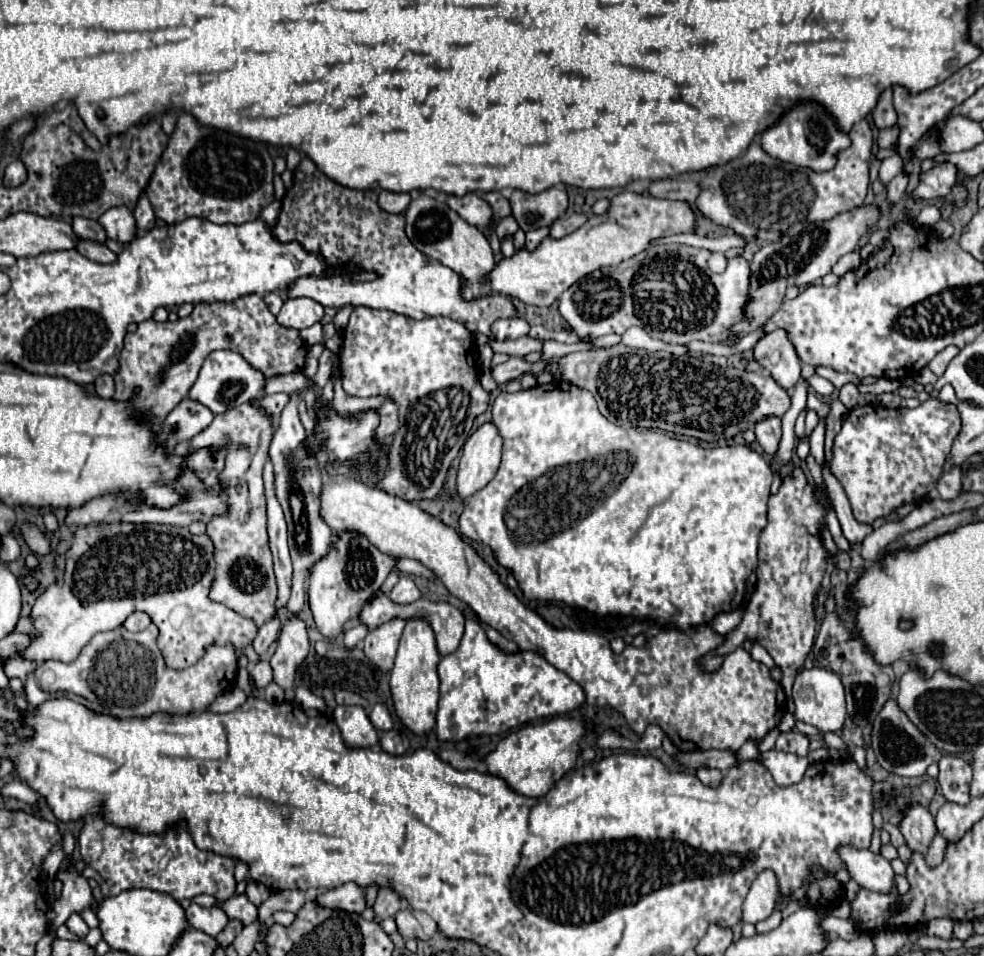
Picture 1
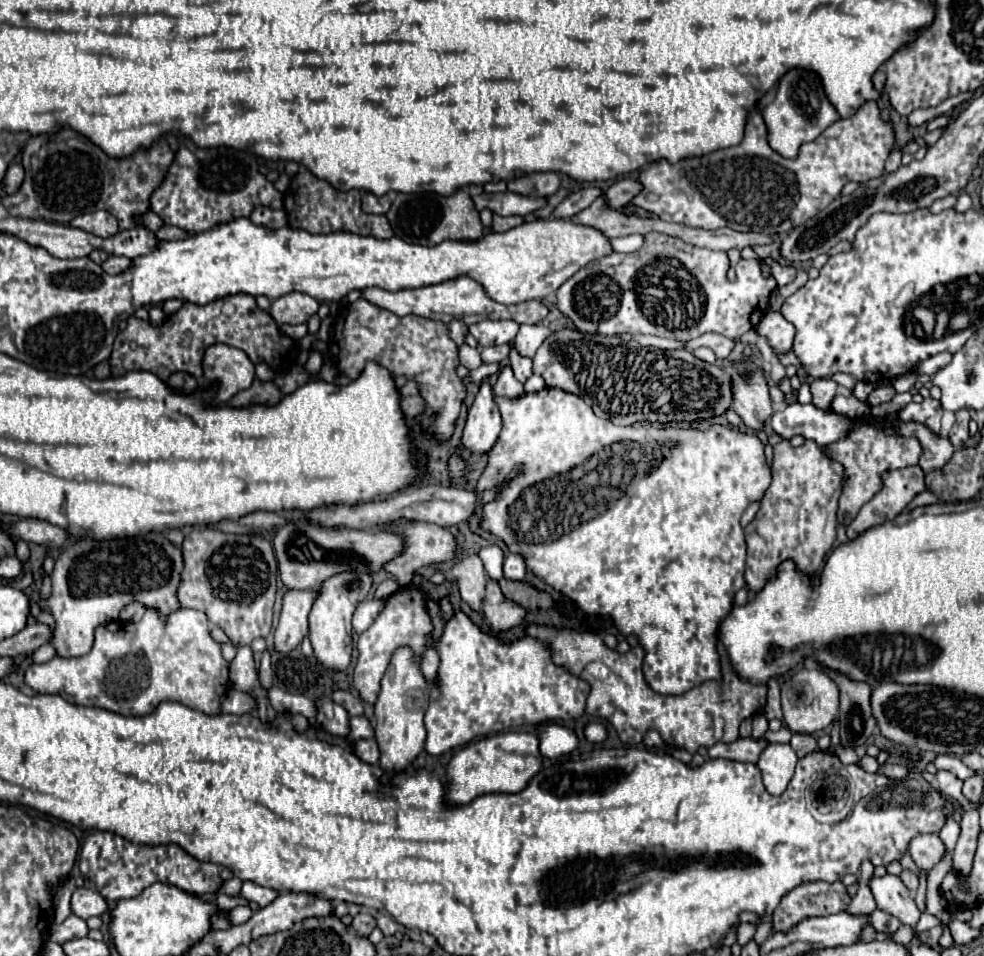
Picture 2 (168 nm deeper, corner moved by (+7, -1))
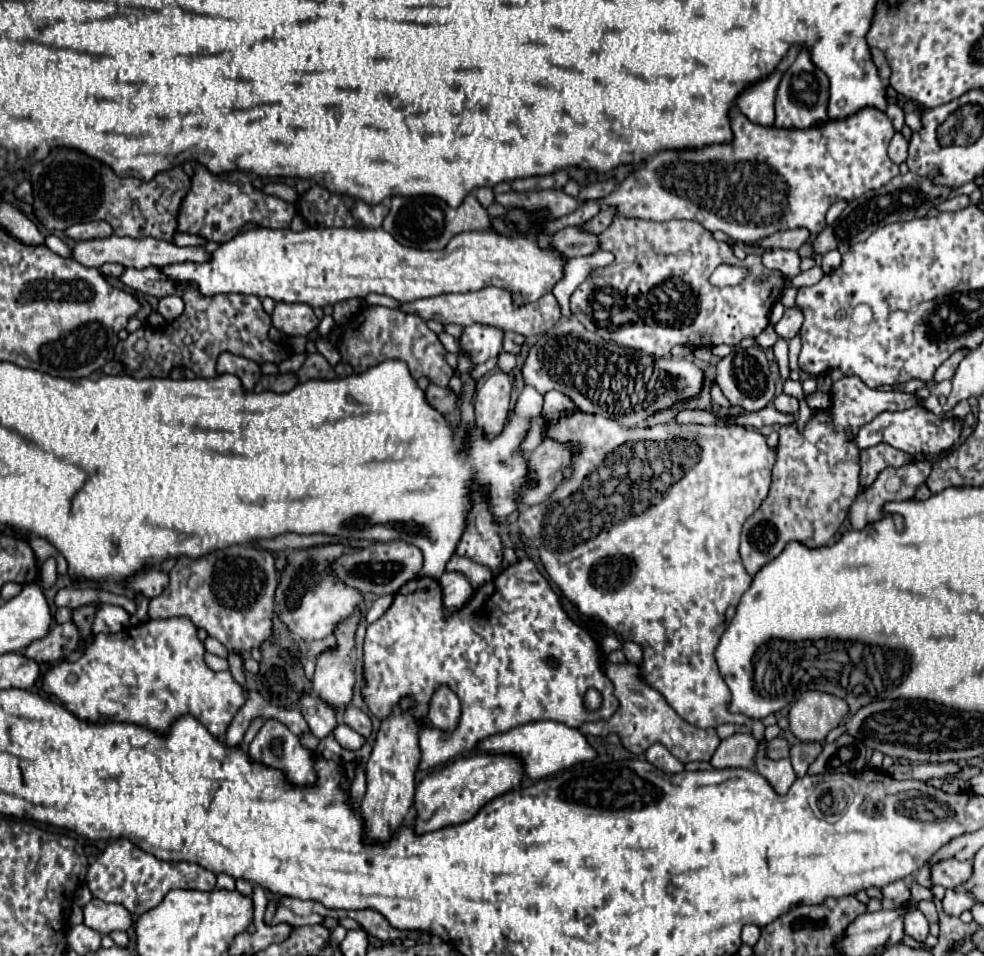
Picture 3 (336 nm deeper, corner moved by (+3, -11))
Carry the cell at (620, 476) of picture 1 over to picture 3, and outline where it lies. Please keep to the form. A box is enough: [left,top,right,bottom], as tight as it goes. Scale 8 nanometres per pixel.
[518,410,796,794]

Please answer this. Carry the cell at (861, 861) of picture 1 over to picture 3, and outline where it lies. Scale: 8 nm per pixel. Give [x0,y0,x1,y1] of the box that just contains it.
[902,902,928,940]

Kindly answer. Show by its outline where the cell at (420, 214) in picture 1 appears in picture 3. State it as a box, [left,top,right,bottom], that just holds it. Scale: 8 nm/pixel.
[382,194,490,250]

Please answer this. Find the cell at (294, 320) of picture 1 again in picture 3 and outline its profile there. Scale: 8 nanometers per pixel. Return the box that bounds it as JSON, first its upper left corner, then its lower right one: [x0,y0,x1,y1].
[272,302,318,336]

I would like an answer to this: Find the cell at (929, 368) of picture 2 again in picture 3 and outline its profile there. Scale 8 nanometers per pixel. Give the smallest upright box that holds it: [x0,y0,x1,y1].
[934,350,968,384]

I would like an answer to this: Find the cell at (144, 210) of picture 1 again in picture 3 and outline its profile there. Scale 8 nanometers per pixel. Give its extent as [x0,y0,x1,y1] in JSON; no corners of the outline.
[172,232,206,246]

